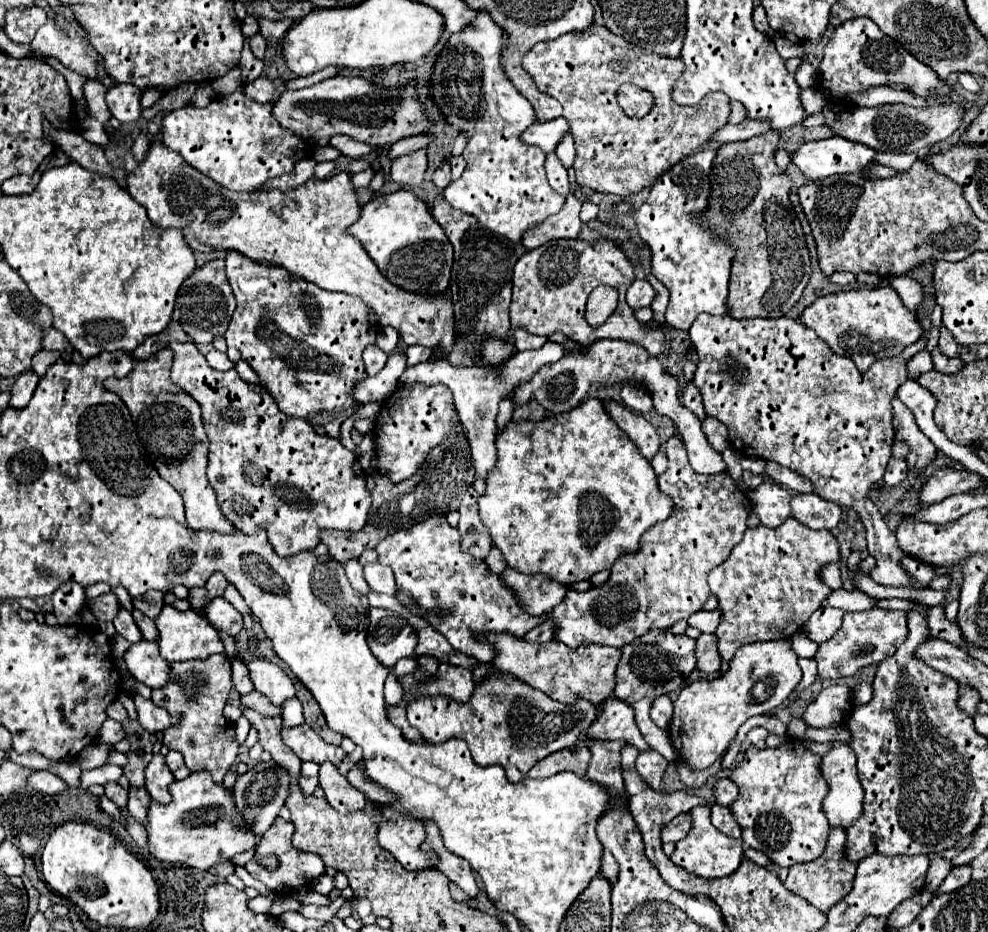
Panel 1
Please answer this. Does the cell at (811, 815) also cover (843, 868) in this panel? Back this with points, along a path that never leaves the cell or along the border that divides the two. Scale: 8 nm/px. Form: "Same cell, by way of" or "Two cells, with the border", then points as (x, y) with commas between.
Two cells, with the border (789, 868), (796, 864), (810, 863), (811, 861), (816, 861), (821, 855), (823, 855), (827, 846), (828, 836), (830, 836), (830, 827)

